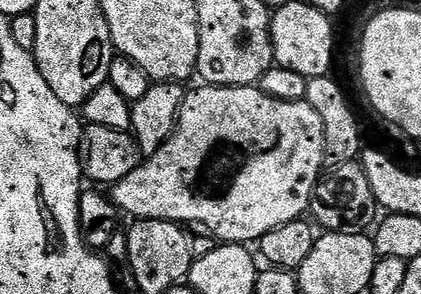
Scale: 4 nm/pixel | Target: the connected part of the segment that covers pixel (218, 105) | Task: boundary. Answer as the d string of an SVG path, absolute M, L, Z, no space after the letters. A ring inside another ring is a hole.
M204 85L199 87L185 96L182 107L180 108L180 118L176 121L176 129L172 132L172 138L157 153L151 154L147 159L141 160L140 165L130 175L126 175L126 179L122 179L117 185L111 186L110 196L112 202L116 204L117 210L121 214L129 213L132 219L141 221L175 221L177 223L185 223L189 221L192 225L205 225L206 228L212 229L212 233L220 243L256 243L259 242L262 235L266 235L266 231L274 231L274 227L282 227L282 223L290 223L291 221L301 220L309 212L312 204L312 191L316 188L316 182L320 180L326 169L326 158L324 156L324 132L322 131L322 121L318 119L318 111L314 111L314 107L308 105L307 100L295 101L294 103L286 103L282 99L270 99L270 95L266 95L259 87L245 87L243 85Z

